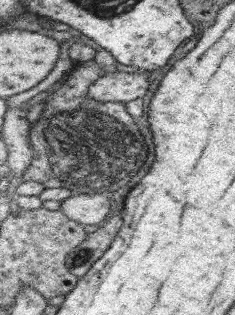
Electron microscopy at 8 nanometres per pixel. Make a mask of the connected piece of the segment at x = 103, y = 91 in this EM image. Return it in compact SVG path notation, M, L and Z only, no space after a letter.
M109 72L99 77L88 88L87 97L98 102L126 104L138 97L144 97L150 83L146 73Z

